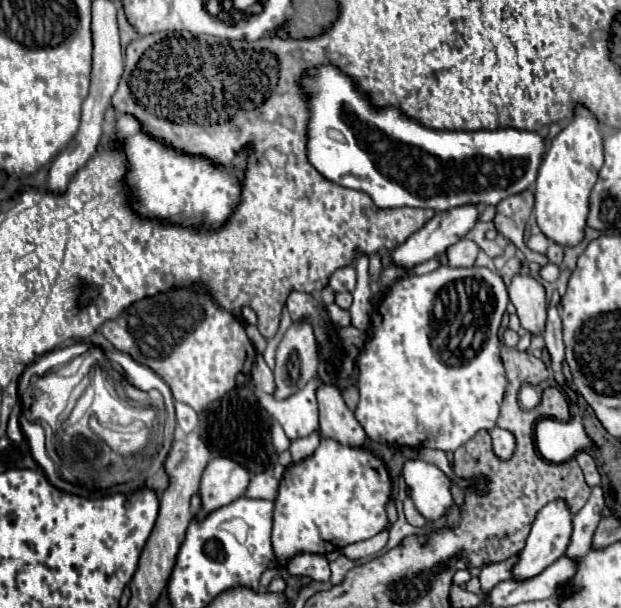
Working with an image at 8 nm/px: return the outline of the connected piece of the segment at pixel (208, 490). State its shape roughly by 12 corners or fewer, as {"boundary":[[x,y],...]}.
{"boundary":[[216,453],[200,483],[206,515],[244,495],[250,471]]}

